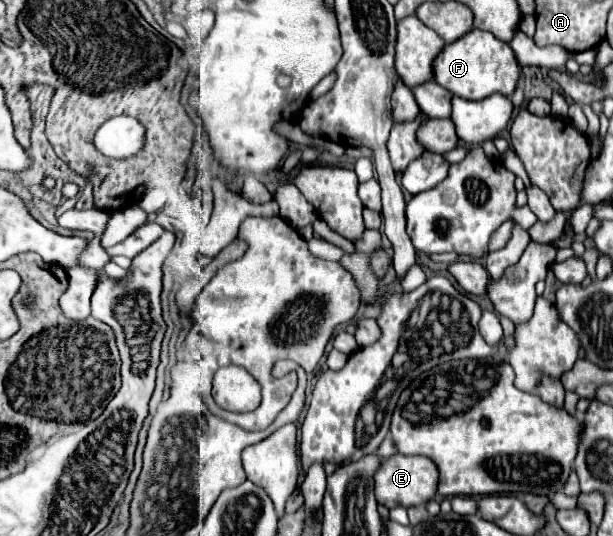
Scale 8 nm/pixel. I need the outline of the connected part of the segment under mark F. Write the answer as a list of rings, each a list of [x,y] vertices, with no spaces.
[[[472,30],[460,40],[448,44],[434,62],[434,80],[464,100],[484,100],[494,92],[512,96],[520,78],[522,68],[510,44],[498,40],[486,30]]]

